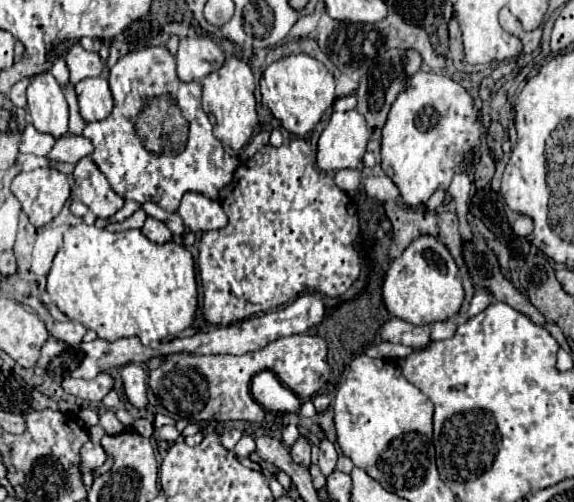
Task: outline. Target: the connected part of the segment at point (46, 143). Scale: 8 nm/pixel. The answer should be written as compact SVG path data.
M26 125L22 133L22 143L20 143L20 153L32 153L32 155L48 155L50 149L54 147L56 139L48 133L36 131L32 125Z

